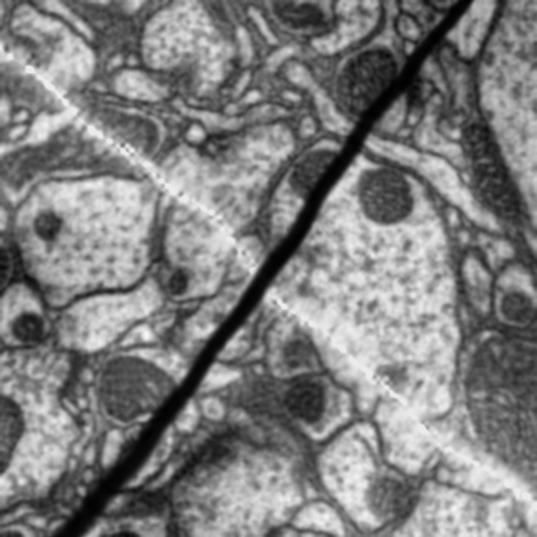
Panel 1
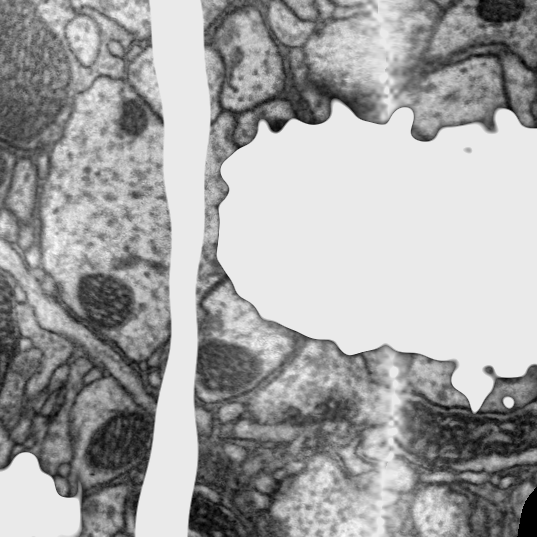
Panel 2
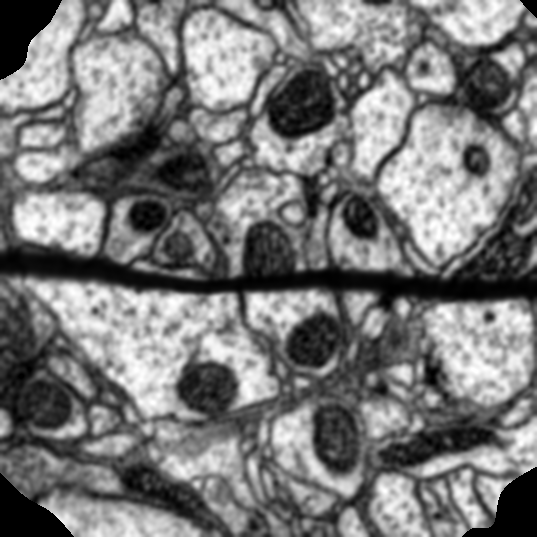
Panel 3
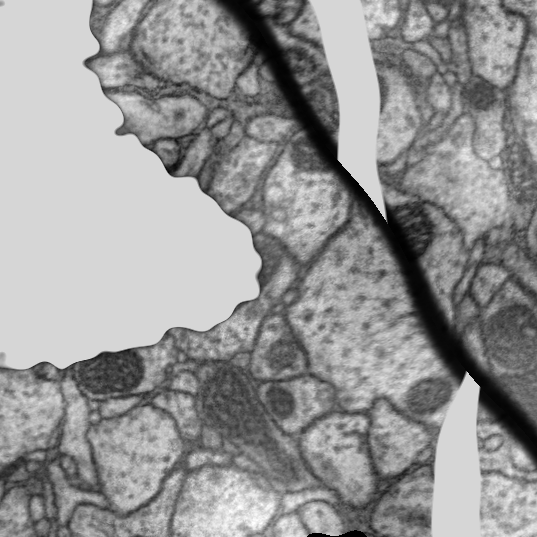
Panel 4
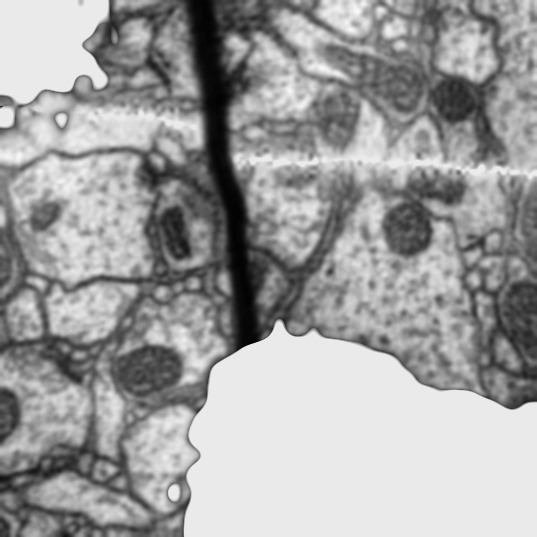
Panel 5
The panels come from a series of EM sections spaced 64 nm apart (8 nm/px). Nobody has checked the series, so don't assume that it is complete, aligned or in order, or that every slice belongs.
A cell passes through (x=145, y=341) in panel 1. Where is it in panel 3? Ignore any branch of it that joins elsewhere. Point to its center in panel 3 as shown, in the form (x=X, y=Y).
(x=339, y=155)

